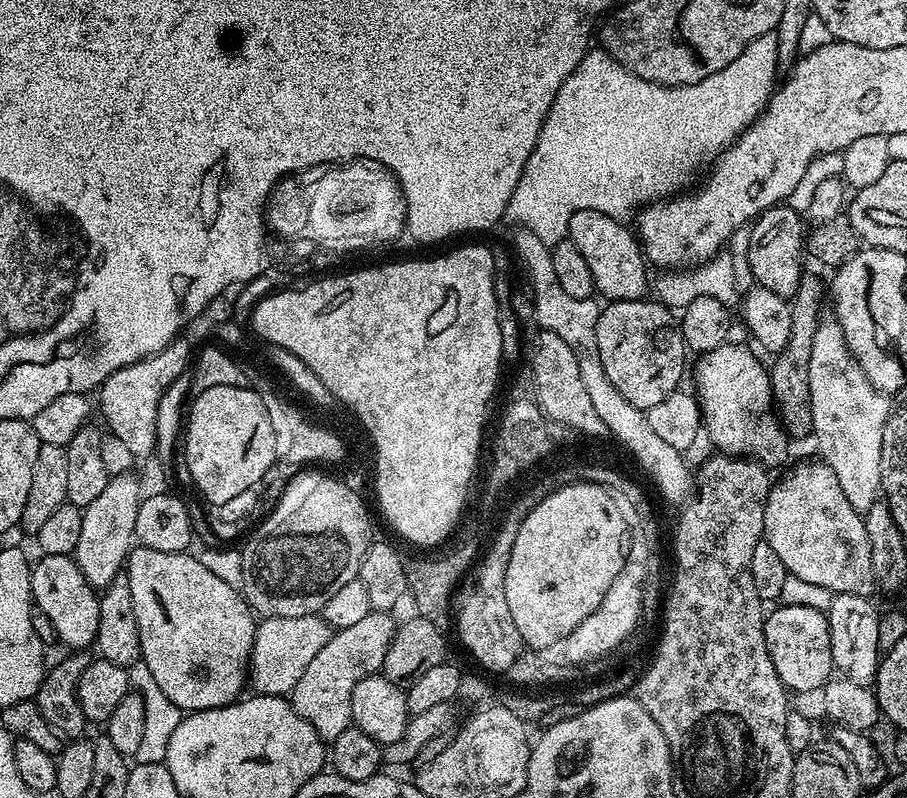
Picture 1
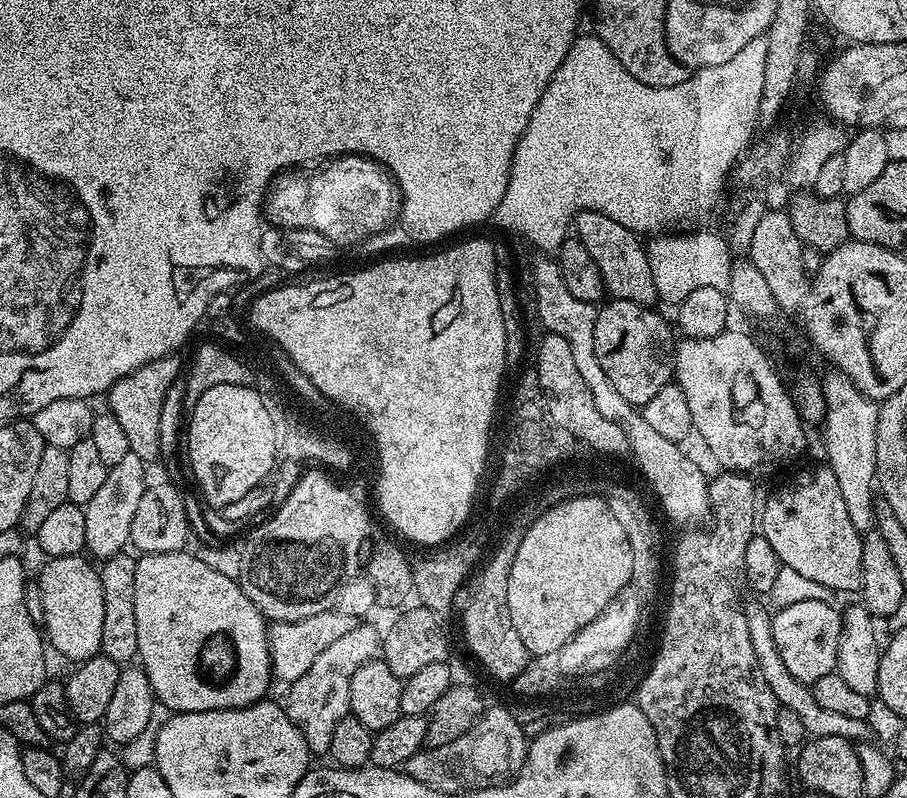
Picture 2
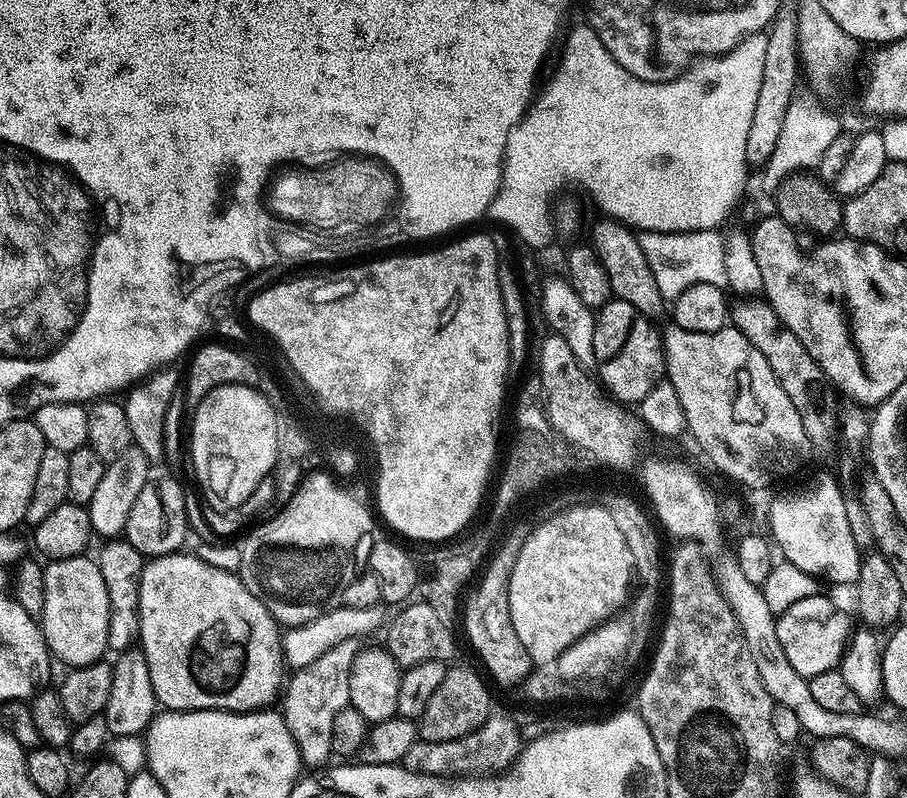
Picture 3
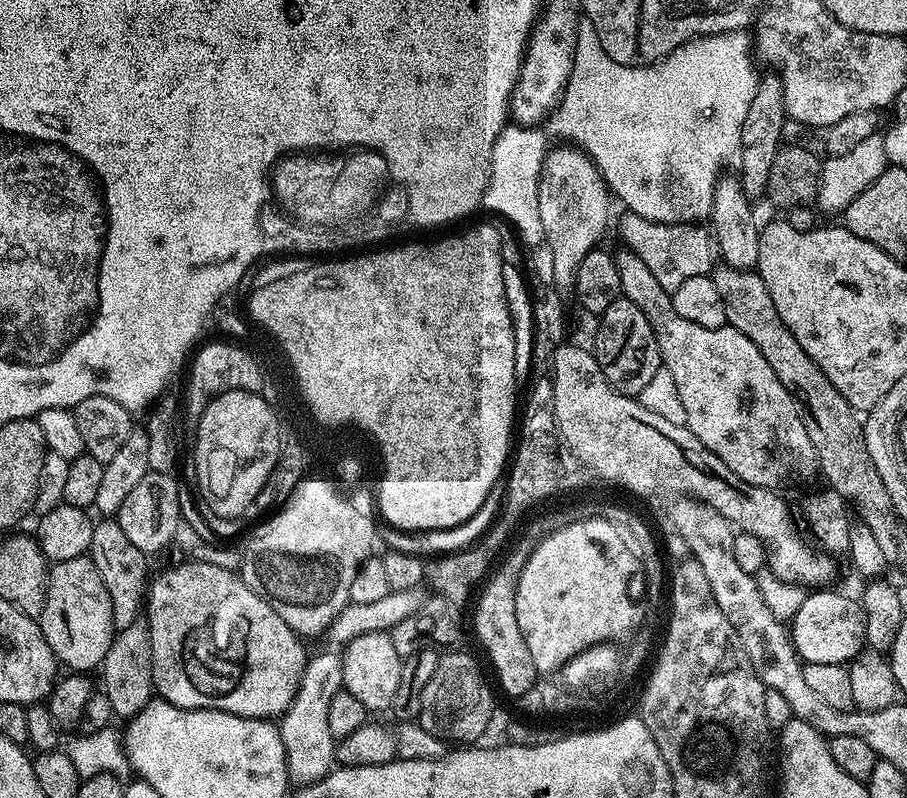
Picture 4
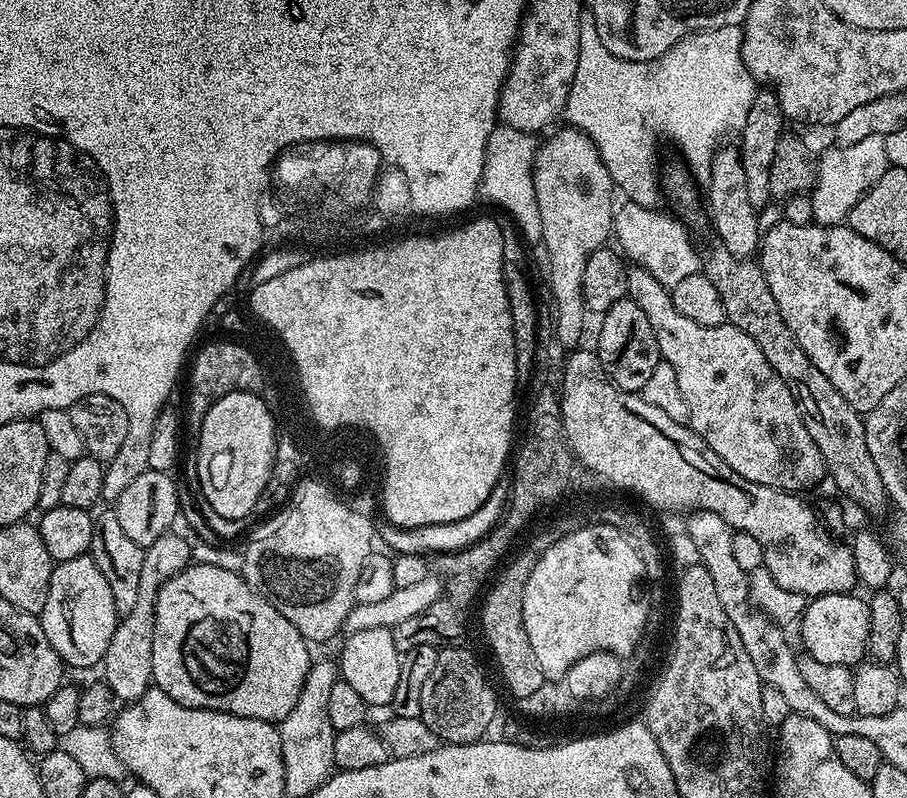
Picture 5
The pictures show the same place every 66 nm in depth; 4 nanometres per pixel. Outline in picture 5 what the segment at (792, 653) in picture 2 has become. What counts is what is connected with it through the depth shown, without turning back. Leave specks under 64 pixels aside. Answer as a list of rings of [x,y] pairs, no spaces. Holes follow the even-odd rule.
[[[835,592],[807,601],[803,616],[799,617],[800,640],[809,657],[827,664],[856,666],[865,659],[870,638],[870,610],[862,595]]]

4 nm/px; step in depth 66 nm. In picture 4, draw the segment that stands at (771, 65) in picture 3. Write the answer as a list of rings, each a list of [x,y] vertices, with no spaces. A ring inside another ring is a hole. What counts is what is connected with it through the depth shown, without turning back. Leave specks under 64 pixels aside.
[[[772,70],[757,79],[754,92],[754,99],[750,102],[749,113],[742,124],[742,142],[740,143],[740,176],[738,180],[741,189],[750,198],[756,195],[763,195],[766,192],[770,170],[776,160],[776,156],[781,149],[782,134],[784,126],[788,123],[788,115],[785,110],[785,86],[781,76],[777,71]]]

